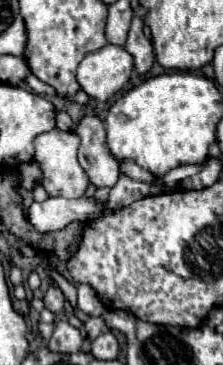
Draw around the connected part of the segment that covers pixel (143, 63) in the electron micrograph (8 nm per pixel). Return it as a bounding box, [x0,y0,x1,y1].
[124,16,154,74]

